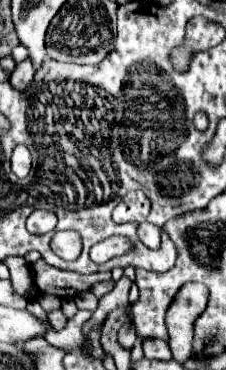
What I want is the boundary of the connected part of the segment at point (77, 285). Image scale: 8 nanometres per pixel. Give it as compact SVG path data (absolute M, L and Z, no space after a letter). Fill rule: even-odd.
M39 259L35 267L31 267L31 279L37 293L53 293L57 297L75 297L89 291L99 281L109 281L111 273L93 273L93 275L79 275L71 271L61 271L51 267L45 259Z

